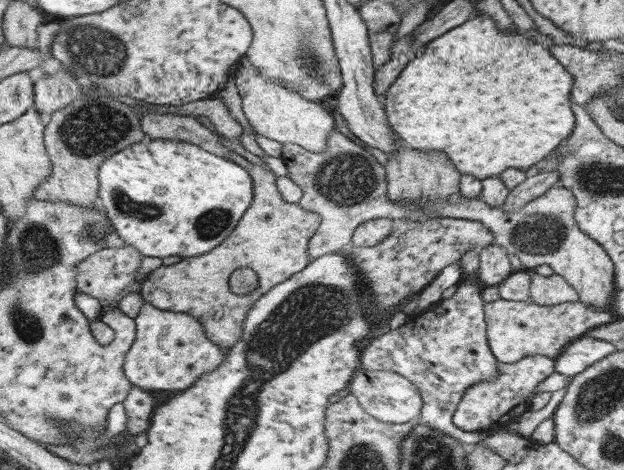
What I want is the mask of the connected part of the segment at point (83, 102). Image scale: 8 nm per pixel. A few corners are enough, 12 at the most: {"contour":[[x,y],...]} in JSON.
{"contour":[[105,86],[51,115],[39,200],[100,203],[101,165],[147,140]]}

